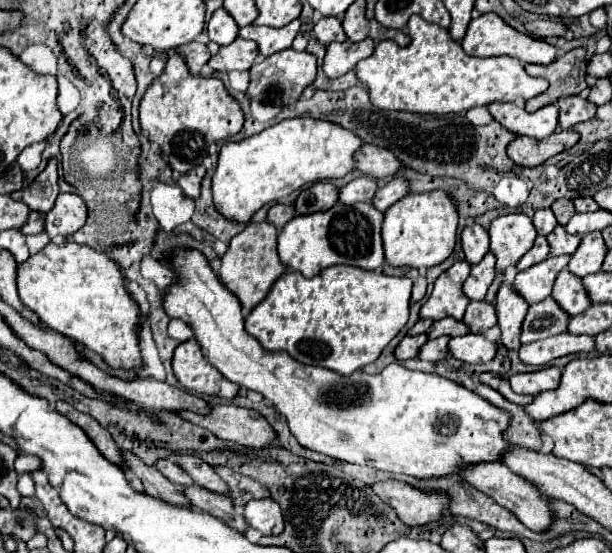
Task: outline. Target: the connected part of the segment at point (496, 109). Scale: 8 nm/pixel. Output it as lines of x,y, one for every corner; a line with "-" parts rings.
492,103
488,109
502,127
518,135
528,135
532,139
548,137
558,125
556,105
542,107
536,113
526,113
526,109
518,107
516,103

